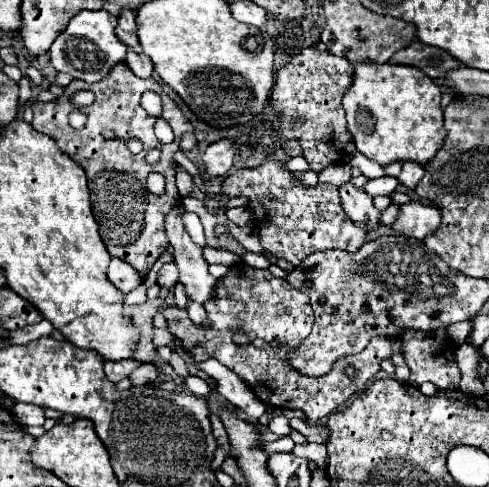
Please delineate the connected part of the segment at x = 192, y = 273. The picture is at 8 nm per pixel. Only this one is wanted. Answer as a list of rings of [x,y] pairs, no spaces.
[[[183,198],[177,200],[177,208],[165,216],[165,234],[173,246],[175,264],[179,268],[179,282],[187,288],[187,296],[193,302],[205,304],[213,300],[215,278],[209,274],[209,264],[203,258],[203,250],[189,238],[183,226]]]

